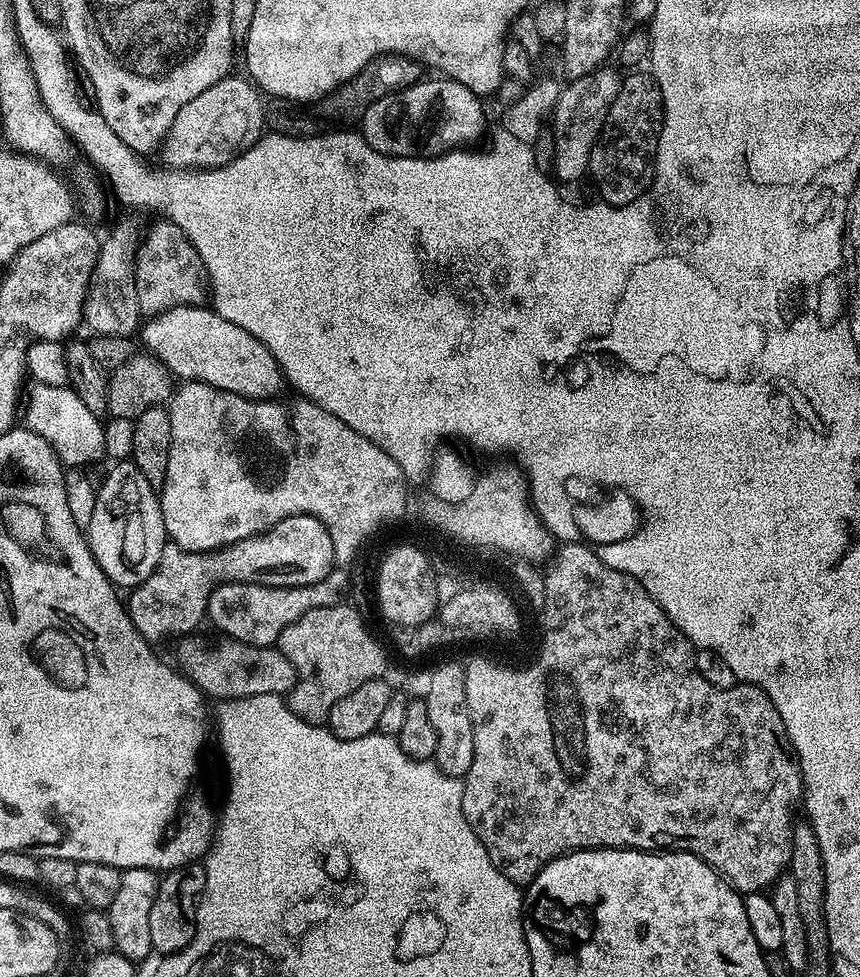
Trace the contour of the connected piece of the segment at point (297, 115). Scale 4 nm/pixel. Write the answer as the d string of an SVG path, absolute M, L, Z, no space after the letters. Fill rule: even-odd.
M379 56L369 62L354 78L339 84L332 92L307 106L292 106L289 101L272 98L267 101L264 119L273 133L290 136L319 136L329 130L344 130L355 125L378 98L391 92L401 92L421 79L422 68L408 56ZM288 108L292 108L288 112Z

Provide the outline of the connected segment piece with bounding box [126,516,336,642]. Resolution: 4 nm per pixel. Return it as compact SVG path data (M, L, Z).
M288 516L285 520L271 525L232 544L213 547L211 550L189 550L187 547L171 542L165 543L158 558L158 566L140 584L131 589L136 600L127 597L128 616L134 622L145 640L157 642L163 636L188 634L200 623L205 623L208 610L208 596L222 584L265 584L271 588L297 588L307 584L316 584L332 572L336 562L334 542L322 522L313 516Z

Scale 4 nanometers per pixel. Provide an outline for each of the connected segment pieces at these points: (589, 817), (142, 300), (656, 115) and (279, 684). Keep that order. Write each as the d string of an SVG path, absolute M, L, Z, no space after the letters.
M567 543L566 547L564 547L564 552L561 553L556 571L549 577L548 587L548 628L550 631L548 632L547 648L544 648L543 664L532 668L532 671L523 673L498 670L487 655L476 656L472 661L467 661L464 664L466 706L470 714L470 722L474 726L474 762L470 762L470 770L462 778L464 785L462 814L466 818L466 822L470 822L474 834L478 834L482 846L486 846L486 854L490 854L490 862L494 862L494 866L498 866L498 870L502 870L502 874L506 874L506 878L510 878L510 882L527 886L554 858L567 856L570 852L579 852L585 848L633 848L639 852L689 852L705 860L715 872L719 872L741 894L764 892L771 889L776 879L789 867L792 858L792 826L794 823L792 807L795 804L797 806L802 796L800 761L796 758L796 751L792 749L793 737L789 736L788 725L780 716L780 709L772 701L772 697L765 694L763 688L757 688L755 683L752 682L738 682L732 688L710 686L710 682L706 682L706 678L702 678L702 674L698 674L694 646L680 633L678 626L674 626L674 622L664 612L664 608L658 606L658 602L654 602L652 595L630 574L606 566L606 562L602 562L602 558L598 558L596 550L588 547L587 544Z
M163 223L154 225L136 248L134 282L138 290L138 306L148 318L169 312L180 304L203 305L210 292L204 263L186 234L177 224Z
M632 70L620 81L620 93L610 106L610 114L606 114L606 122L600 131L598 142L590 154L587 175L592 176L596 188L600 191L599 199L605 204L619 206L637 200L642 193L647 192L652 184L654 169L656 166L656 151L658 150L658 138L664 125L664 99L662 90L658 86L656 77L651 71Z
M188 634L181 637L180 645L176 648L175 663L179 665L185 676L191 680L201 692L207 697L212 696L217 700L236 700L239 697L252 697L254 694L274 693L276 695L287 695L296 685L296 671L293 664L277 647L255 647L252 644L243 643L241 640L232 637L210 637L196 636L200 634Z

